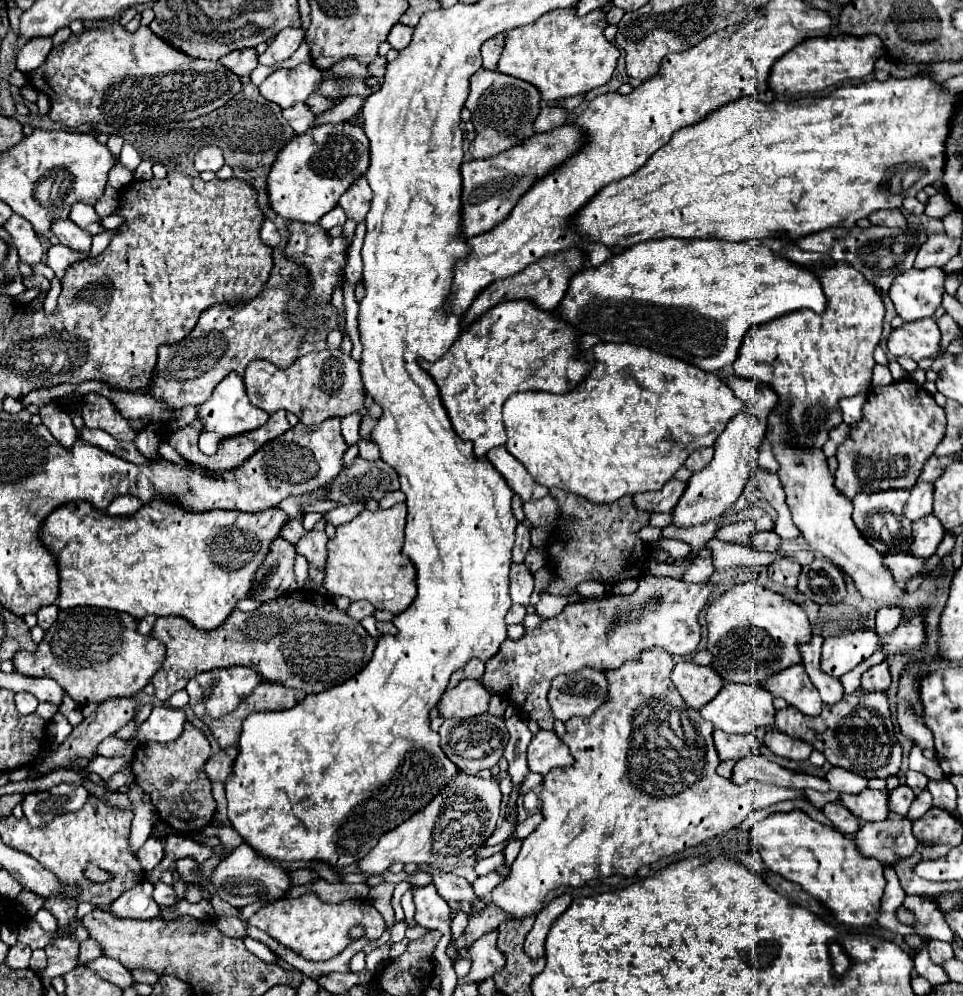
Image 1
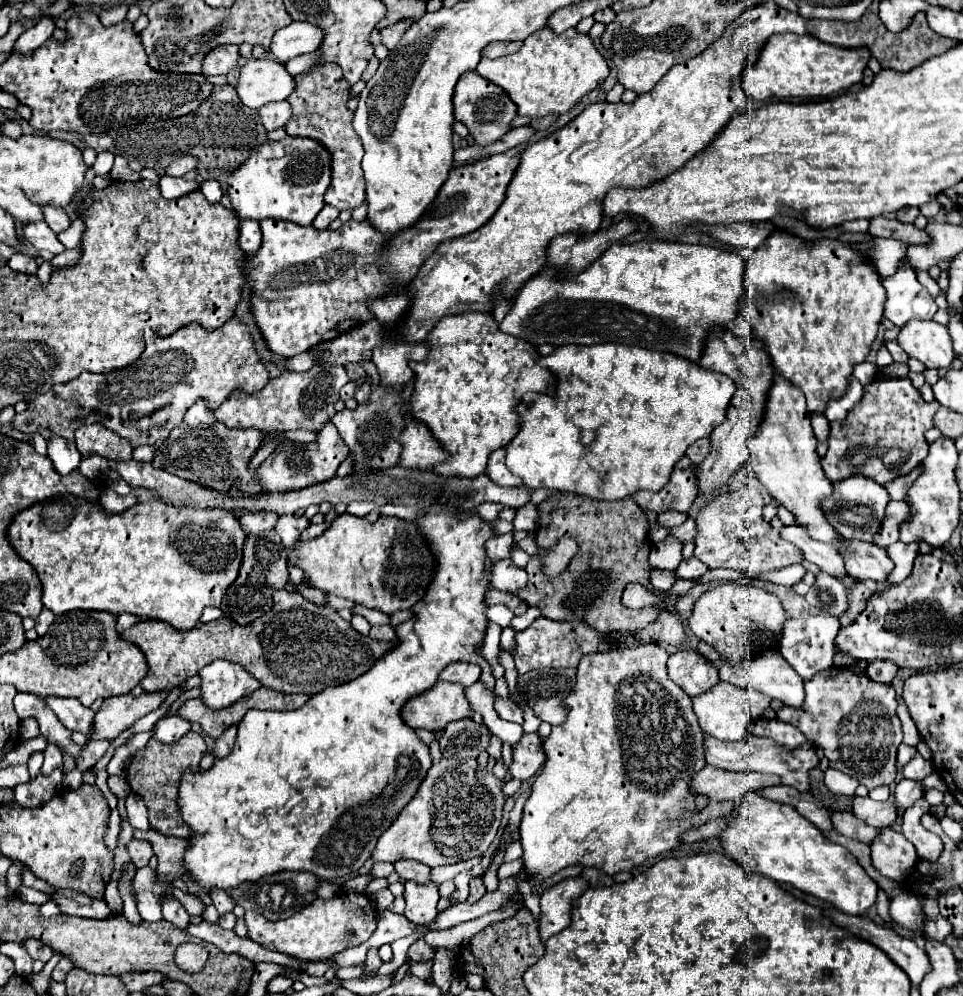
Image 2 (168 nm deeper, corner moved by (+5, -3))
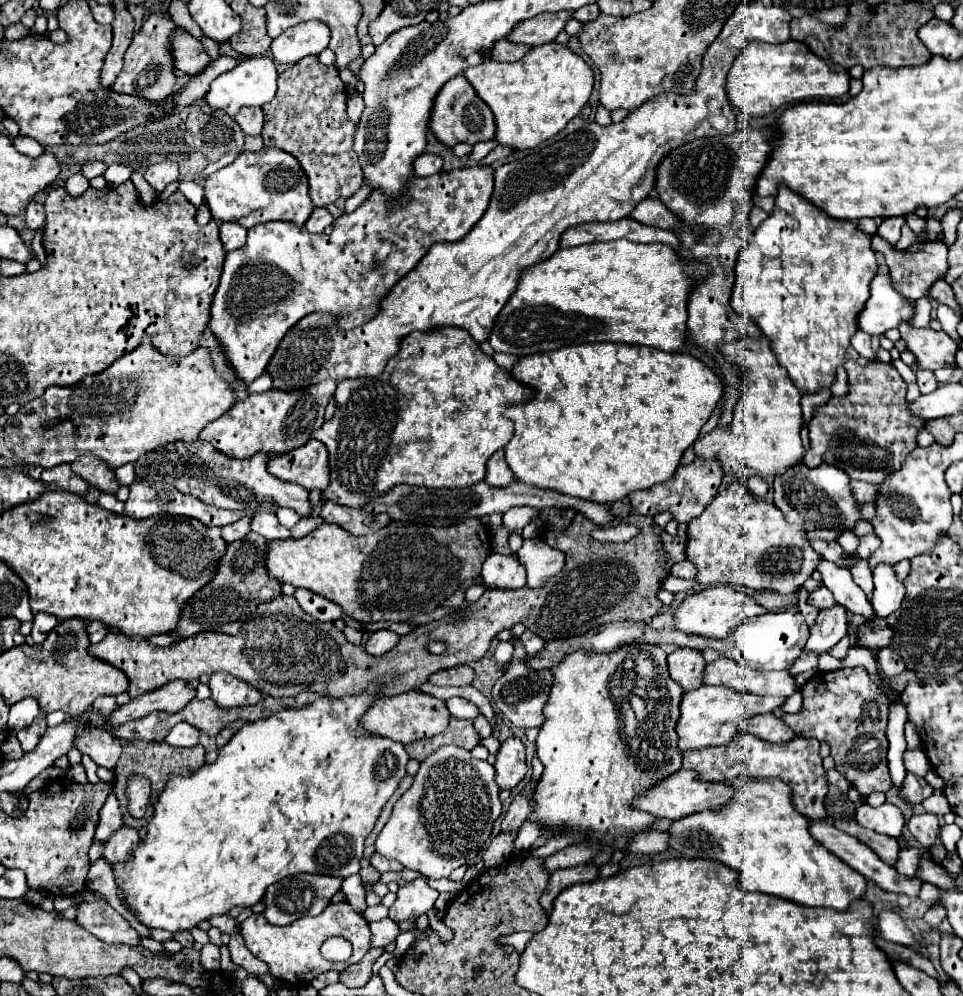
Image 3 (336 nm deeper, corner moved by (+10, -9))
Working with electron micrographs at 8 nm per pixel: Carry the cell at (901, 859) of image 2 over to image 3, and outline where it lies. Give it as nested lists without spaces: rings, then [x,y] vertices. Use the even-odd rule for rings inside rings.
[[[916,845],[908,847],[908,849],[900,849],[900,857],[898,857],[898,863],[896,863],[896,871],[900,871],[902,875],[906,877],[912,877],[916,873],[916,867],[920,865],[920,855],[924,851]]]

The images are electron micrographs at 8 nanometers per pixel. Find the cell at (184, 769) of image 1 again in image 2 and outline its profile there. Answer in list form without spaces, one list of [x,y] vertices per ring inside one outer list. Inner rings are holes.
[[[189,731],[185,737],[181,737],[177,743],[173,745],[163,745],[155,739],[149,739],[149,743],[145,745],[143,751],[137,751],[127,767],[127,781],[133,789],[133,793],[137,793],[139,797],[143,797],[147,809],[149,809],[149,823],[151,829],[163,833],[163,835],[173,835],[173,837],[189,837],[189,833],[193,833],[193,829],[189,829],[189,825],[185,825],[179,805],[177,805],[177,793],[179,793],[179,783],[181,777],[187,771],[199,771],[199,761],[201,757],[207,753],[207,745],[203,741],[201,735],[197,735],[195,731]]]

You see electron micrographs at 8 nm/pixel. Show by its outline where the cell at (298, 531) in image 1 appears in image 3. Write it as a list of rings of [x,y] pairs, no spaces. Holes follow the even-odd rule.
[[[240,519],[240,521],[232,523],[232,525],[226,525],[226,527],[222,529],[222,539],[224,539],[226,543],[232,543],[232,541],[236,541],[236,539],[242,539],[242,537],[250,531],[248,525],[250,525],[248,519]]]

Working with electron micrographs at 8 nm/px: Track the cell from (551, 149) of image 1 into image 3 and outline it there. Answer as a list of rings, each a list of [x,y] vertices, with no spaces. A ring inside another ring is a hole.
[[[462,167],[440,171],[424,179],[412,177],[408,191],[404,191],[404,199],[400,199],[400,207],[394,209],[388,207],[388,199],[384,199],[380,191],[372,191],[358,209],[334,219],[330,235],[314,235],[306,227],[296,227],[294,223],[264,223],[252,227],[246,245],[226,253],[220,285],[212,299],[212,319],[208,321],[208,329],[224,349],[224,357],[236,377],[242,383],[258,379],[286,331],[308,313],[338,313],[342,329],[352,329],[372,319],[382,297],[418,265],[436,241],[458,241],[480,221],[488,209],[492,187],[492,167]]]

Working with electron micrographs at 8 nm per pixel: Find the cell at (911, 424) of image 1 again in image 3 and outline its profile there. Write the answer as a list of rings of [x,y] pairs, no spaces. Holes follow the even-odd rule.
[[[848,359],[844,367],[848,373],[848,395],[830,397],[826,405],[814,411],[808,423],[810,449],[806,449],[802,461],[808,467],[832,463],[850,479],[882,483],[890,473],[898,471],[906,455],[912,453],[918,429],[924,421],[910,415],[906,407],[906,383],[894,365],[880,361],[862,365]]]

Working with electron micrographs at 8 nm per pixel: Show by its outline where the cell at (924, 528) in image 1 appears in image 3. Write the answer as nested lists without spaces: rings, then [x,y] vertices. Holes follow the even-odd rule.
[[[880,563],[874,571],[874,597],[872,607],[878,617],[890,617],[904,599],[904,585],[894,577],[892,565]]]

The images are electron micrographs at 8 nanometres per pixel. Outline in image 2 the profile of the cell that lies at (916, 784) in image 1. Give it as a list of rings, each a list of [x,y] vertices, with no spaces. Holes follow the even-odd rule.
[[[917,755],[915,759],[911,759],[905,767],[903,767],[903,775],[907,777],[907,779],[917,779],[917,781],[921,781],[921,779],[925,779],[927,775],[931,775],[933,773],[933,767],[931,767],[931,761],[925,761],[921,755]]]

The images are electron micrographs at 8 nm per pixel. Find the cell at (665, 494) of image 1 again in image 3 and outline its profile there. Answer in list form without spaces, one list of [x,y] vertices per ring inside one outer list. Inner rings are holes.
[[[696,457],[688,465],[680,465],[678,471],[676,471],[676,475],[670,481],[660,483],[660,485],[650,487],[650,489],[644,489],[644,491],[636,491],[636,493],[628,495],[628,499],[630,499],[630,505],[632,505],[632,509],[636,513],[652,515],[654,517],[656,513],[670,511],[674,515],[674,519],[678,519],[680,523],[690,523],[716,497],[720,481],[722,481],[720,461],[716,461],[716,459],[708,461],[708,459]]]

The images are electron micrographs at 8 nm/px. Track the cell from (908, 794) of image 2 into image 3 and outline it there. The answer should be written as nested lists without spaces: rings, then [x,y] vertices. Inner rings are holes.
[[[912,773],[906,775],[904,787],[902,787],[902,795],[904,795],[906,799],[910,799],[910,803],[920,805],[920,803],[922,803],[926,797],[930,797],[932,793],[934,793],[934,789],[926,783],[926,779],[916,777],[916,775],[912,775]]]

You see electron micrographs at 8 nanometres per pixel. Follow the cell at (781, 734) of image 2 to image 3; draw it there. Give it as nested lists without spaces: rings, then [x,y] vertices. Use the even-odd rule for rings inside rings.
[[[764,713],[764,715],[756,715],[750,717],[746,721],[746,729],[770,743],[786,743],[788,739],[792,739],[796,733],[784,725],[784,721],[780,717],[776,717],[774,713]]]

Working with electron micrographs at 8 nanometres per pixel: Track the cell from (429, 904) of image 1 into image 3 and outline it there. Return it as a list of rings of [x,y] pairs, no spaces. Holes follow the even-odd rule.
[[[416,877],[410,883],[404,883],[398,889],[398,897],[390,907],[388,917],[396,923],[406,919],[416,919],[422,913],[428,913],[438,899],[438,891],[428,885],[426,877]]]

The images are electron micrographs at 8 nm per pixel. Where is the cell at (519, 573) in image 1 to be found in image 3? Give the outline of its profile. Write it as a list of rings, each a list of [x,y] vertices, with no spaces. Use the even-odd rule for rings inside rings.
[[[492,553],[482,565],[482,579],[486,585],[492,587],[518,589],[526,585],[526,571],[516,555]]]

